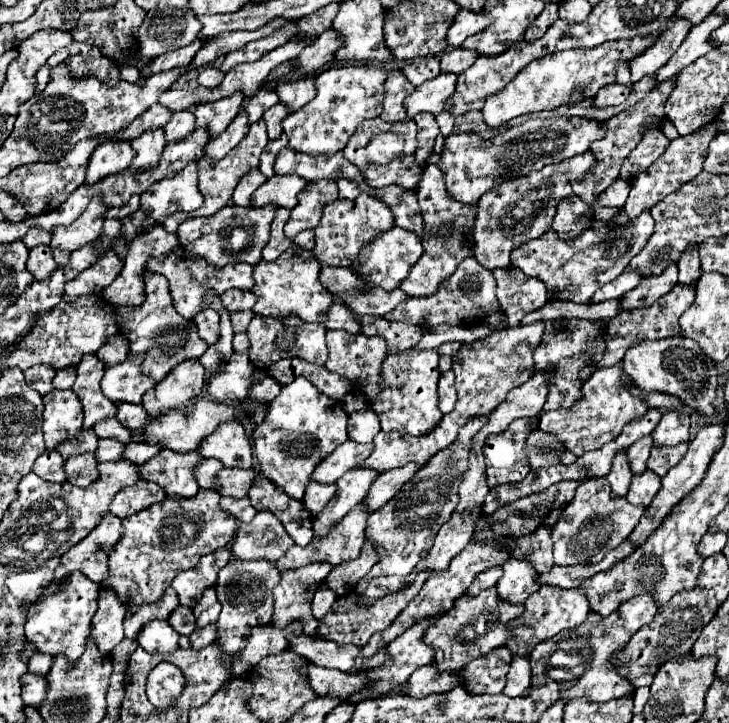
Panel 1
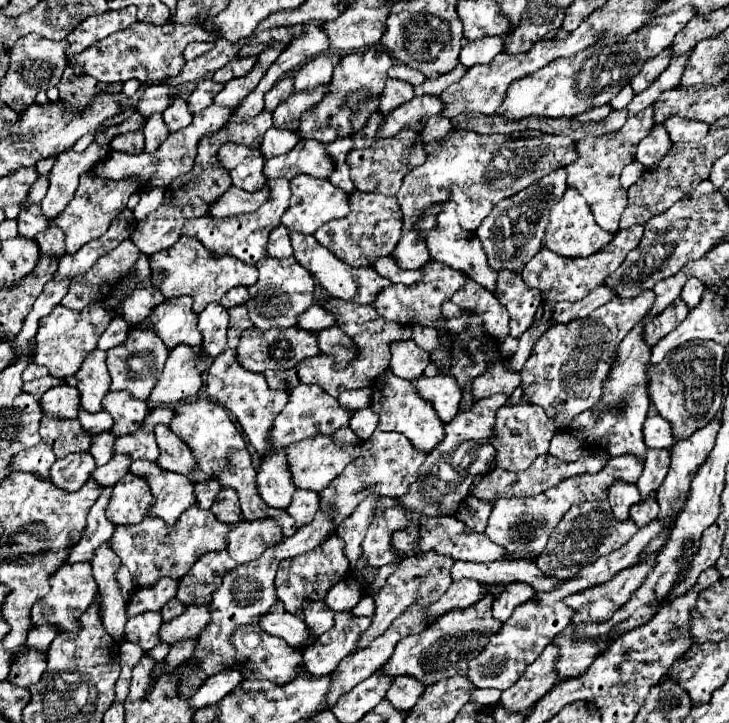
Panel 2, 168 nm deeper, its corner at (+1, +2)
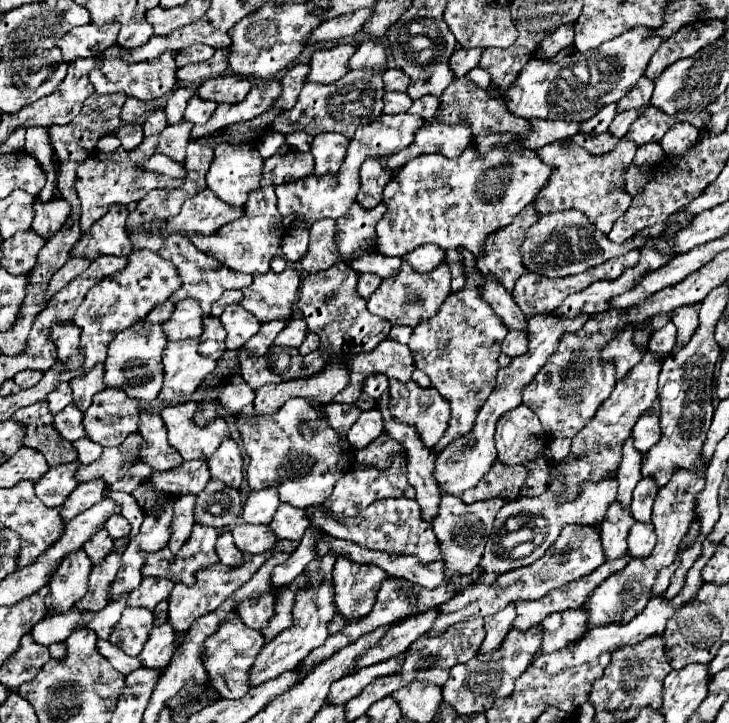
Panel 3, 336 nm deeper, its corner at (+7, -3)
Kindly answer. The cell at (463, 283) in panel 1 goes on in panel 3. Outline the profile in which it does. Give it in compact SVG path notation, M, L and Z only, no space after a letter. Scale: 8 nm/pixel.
M403 261L397 275L391 279L385 279L375 289L373 297L367 301L367 309L373 315L387 319L391 325L417 327L421 321L433 317L447 297L449 297L449 267L445 263L441 263L437 269L429 273L417 273L417 271L411 271L411 267Z

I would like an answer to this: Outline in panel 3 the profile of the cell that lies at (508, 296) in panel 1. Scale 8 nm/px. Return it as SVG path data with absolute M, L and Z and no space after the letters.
M511 329L505 337L505 341L501 343L501 349L505 355L509 357L517 357L517 355L523 355L525 349L527 349L527 333L521 333L521 331L515 331Z

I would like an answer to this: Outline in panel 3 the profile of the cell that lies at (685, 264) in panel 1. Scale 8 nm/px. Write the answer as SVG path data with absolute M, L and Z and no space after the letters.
M681 305L681 309L673 311L671 321L677 327L677 343L685 345L693 337L695 329L699 325L697 313L699 313L699 305Z

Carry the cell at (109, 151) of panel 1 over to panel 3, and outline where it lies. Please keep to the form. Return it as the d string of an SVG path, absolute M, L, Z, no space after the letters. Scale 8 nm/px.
M139 123L121 125L121 129L117 131L117 137L119 137L123 149L131 151L131 149L135 149L143 141L143 127Z

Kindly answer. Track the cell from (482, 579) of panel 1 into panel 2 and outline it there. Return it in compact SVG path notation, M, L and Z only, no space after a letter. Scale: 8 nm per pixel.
M475 580L453 582L449 586L449 590L435 604L431 604L431 608L427 608L425 620L427 620L427 624L431 624L439 616L443 616L443 614L447 614L451 610L457 610L457 608L469 608L477 600L481 600L479 582L475 582Z

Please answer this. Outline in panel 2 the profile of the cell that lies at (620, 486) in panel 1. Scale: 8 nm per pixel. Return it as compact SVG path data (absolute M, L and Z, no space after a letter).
M613 484L609 488L609 504L617 520L627 520L629 508L633 504L639 504L639 490L635 484Z

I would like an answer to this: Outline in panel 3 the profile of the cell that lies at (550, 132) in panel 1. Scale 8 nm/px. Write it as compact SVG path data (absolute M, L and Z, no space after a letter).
M471 143L459 159L447 159L441 153L425 153L411 159L395 175L397 183L393 183L391 179L391 183L383 191L383 203L387 203L389 209L377 223L379 253L387 257L405 257L413 247L435 243L445 251L465 247L475 257L479 257L485 237L499 227L509 225L525 205L533 203L533 197L537 197L537 189L541 189L541 185L549 181L549 173L553 173L547 163L537 159L537 151L533 149L517 149L517 145L513 145L513 149L501 149L501 145L495 145L487 155L481 157L477 157L475 149L477 147Z

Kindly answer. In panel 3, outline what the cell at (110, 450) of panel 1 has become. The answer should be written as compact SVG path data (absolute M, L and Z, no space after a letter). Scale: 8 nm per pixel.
M87 437L75 441L73 445L75 445L75 449L77 449L77 453L79 453L79 461L81 461L83 465L89 465L89 463L97 461L97 459L101 457L101 451L103 451L101 445L97 445L95 441L89 441Z

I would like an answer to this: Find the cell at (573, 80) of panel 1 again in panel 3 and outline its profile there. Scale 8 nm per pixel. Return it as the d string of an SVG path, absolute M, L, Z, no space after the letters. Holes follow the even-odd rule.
M629 29L623 35L607 41L605 45L581 53L573 51L571 61L547 63L541 59L531 59L523 69L517 81L505 91L505 105L515 117L523 119L561 119L583 123L591 119L603 105L617 103L629 93L629 89L639 81L649 65L653 53L661 47L661 37L653 37L653 29ZM579 71L587 71L587 77ZM571 73L571 75L569 75ZM573 79L573 85L569 83ZM583 79L583 83L581 83Z

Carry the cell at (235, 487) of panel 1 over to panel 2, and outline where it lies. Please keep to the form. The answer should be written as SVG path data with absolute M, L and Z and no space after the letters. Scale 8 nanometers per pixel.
M211 478L207 484L195 484L195 498L197 498L197 506L203 508L203 510L209 510L213 500L215 500L215 494L221 490L221 484Z

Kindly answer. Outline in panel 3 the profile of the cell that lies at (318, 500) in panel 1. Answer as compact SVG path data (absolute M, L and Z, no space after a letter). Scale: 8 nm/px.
M281 503L277 513L273 515L273 521L269 527L275 531L281 539L295 539L299 541L309 527L309 517L305 517L305 509L297 509L293 505Z

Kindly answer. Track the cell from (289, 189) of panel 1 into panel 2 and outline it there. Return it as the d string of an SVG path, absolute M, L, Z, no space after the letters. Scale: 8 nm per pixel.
M231 186L223 196L219 196L207 210L207 216L211 218L227 218L227 216L239 216L239 214L247 214L247 212L255 212L263 200L267 200L267 190L259 190L259 192L243 192L235 186Z

